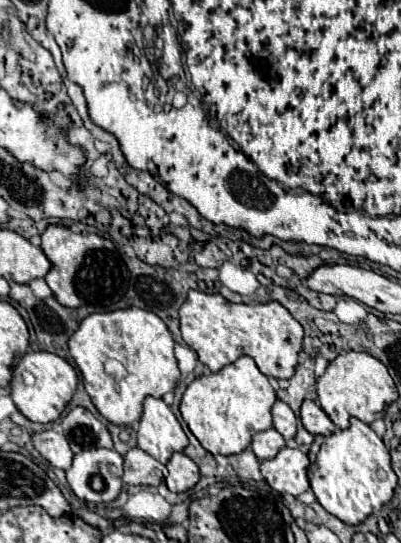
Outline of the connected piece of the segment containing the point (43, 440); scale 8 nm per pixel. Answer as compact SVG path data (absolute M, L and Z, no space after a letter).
M47 429L47 431L41 431L41 433L35 433L33 435L33 447L57 469L63 469L67 471L71 467L71 459L73 459L73 451L69 449L69 443L67 439L53 431L53 429Z

